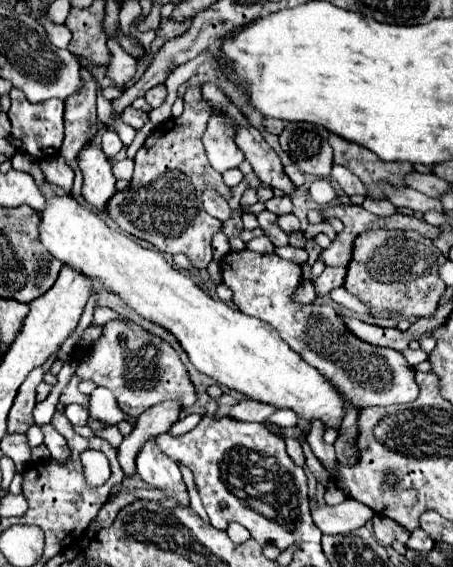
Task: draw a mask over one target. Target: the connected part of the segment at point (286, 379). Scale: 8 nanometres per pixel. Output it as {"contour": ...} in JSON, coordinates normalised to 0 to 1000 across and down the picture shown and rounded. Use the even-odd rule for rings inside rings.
{"contour":[[[152,344],[108,351],[91,376],[86,422],[121,457],[166,471],[196,492],[214,492],[227,510],[263,520],[320,566],[369,580],[408,616],[422,640],[483,679],[616,721],[638,718],[678,743],[704,735],[717,753],[748,757],[762,732],[757,704],[603,577],[461,524],[422,489],[369,464],[351,443],[311,436],[276,411],[241,400],[201,365],[174,362]]]}

